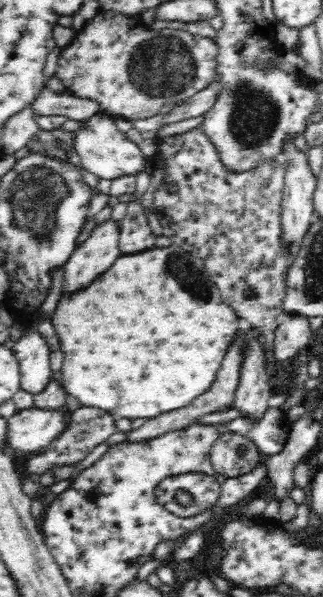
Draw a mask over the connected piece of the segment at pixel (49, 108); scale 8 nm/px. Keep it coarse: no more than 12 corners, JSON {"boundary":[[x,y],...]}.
{"boundary":[[47,87],[31,108],[35,117],[62,115],[83,122],[97,102]]}

